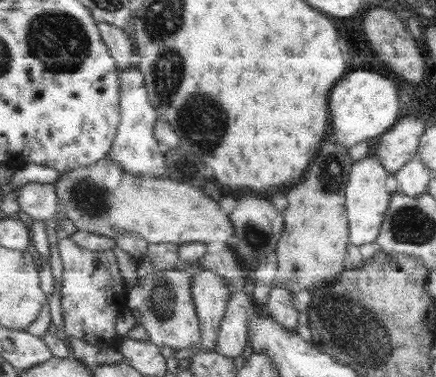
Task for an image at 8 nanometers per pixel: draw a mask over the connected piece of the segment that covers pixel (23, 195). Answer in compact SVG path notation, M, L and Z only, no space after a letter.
M27 183L17 188L21 214L30 220L47 221L61 213L55 184Z

